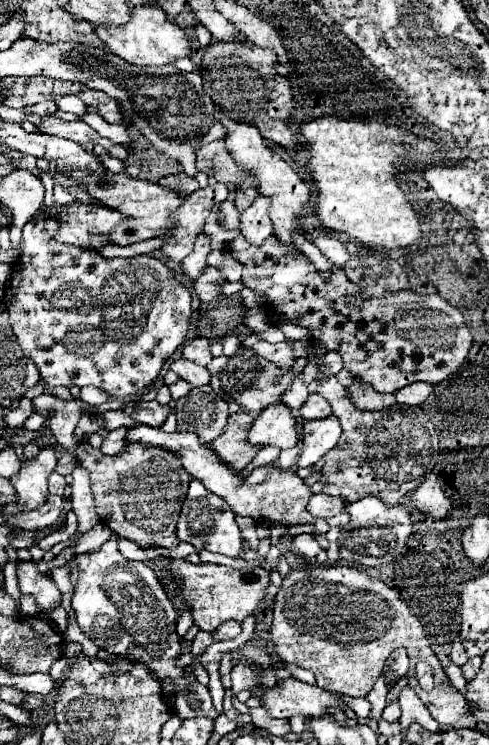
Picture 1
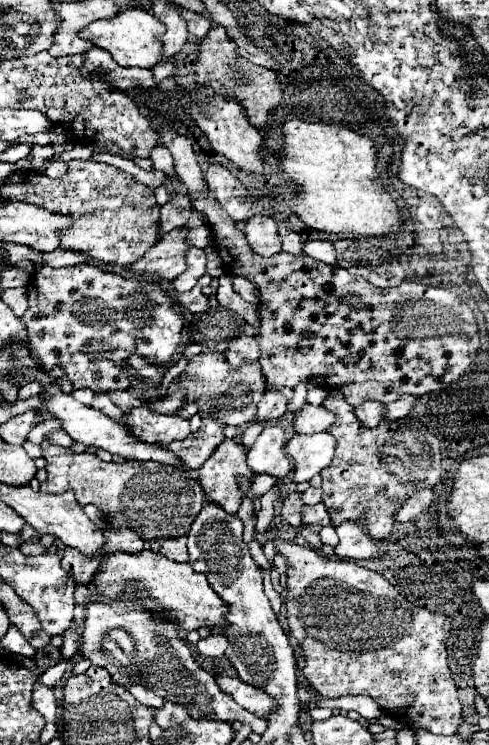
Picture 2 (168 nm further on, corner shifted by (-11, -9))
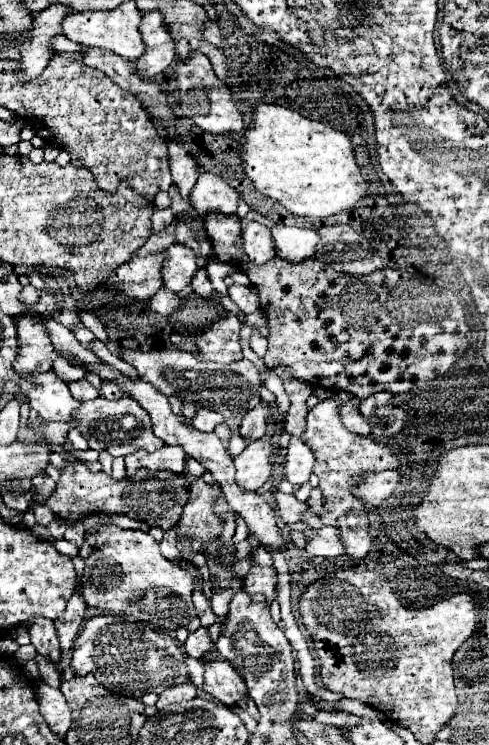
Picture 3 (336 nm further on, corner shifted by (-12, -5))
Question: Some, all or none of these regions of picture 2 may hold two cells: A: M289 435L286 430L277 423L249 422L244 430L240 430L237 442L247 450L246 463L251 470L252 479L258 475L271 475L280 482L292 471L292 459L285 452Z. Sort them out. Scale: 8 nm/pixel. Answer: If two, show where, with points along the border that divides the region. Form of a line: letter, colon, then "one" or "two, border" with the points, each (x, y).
A: two, border (268, 424), (262, 429), (254, 443), (247, 450)

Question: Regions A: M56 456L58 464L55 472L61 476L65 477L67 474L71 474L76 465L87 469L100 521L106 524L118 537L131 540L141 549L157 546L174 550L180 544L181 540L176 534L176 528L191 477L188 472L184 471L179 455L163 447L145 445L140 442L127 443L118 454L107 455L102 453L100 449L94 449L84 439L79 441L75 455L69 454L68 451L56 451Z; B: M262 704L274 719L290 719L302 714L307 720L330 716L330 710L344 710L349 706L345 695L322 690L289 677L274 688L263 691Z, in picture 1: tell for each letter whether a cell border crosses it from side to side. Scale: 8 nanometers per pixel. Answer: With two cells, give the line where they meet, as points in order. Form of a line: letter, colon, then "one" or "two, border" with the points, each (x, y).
A: one
B: one

